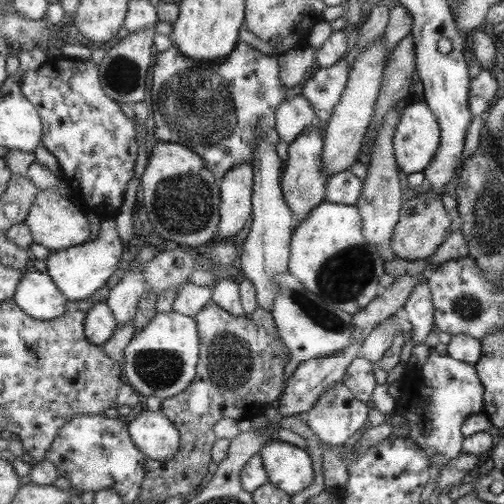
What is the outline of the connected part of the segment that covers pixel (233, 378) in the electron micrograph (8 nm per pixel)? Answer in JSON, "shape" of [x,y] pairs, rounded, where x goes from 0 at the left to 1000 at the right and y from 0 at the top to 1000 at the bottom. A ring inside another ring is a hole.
{"shape":[[[421,595],[387,629],[401,671],[391,746],[367,778],[325,792],[321,806],[321,817],[339,831],[341,839],[347,839],[361,861],[361,883],[355,897],[347,901],[347,909],[331,915],[292,913],[288,956],[284,956],[276,992],[284,998],[292,994],[327,996],[339,984],[375,992],[395,978],[395,970],[417,948],[415,925],[423,917],[419,897],[433,871],[425,853],[431,835],[444,829],[460,829],[468,835],[500,833],[514,823],[542,819],[567,772],[567,730],[577,716],[579,700],[552,661],[540,619],[516,607],[506,623],[466,625]]]}

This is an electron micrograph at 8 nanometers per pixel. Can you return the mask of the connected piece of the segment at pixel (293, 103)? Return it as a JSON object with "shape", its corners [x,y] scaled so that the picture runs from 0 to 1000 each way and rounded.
{"shape":[[[601,185],[595,188],[579,188],[577,194],[560,204],[560,210],[554,210],[548,242],[554,266],[558,266],[558,280],[573,288],[605,262],[609,250],[633,244],[617,202],[607,198]]]}

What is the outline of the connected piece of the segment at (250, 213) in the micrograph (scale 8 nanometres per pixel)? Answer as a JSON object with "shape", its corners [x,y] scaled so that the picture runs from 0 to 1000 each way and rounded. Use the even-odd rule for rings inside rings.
{"shape":[[[470,327],[437,365],[440,379],[440,433],[433,466],[460,474],[504,433],[504,329]]]}

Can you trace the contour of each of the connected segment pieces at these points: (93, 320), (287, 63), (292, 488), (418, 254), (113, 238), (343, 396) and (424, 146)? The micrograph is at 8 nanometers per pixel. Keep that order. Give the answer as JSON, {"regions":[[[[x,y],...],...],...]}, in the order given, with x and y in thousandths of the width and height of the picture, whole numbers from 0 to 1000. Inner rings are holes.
{"regions":[[[[212,599],[188,603],[171,627],[171,667],[183,681],[206,685],[232,655],[228,623]]],[[[615,91],[583,97],[552,113],[560,171],[575,181],[585,171],[601,171],[627,137],[627,97]]],[[[550,873],[530,879],[516,901],[536,956],[565,978],[581,984],[621,956],[621,913],[601,889]]],[[[855,375],[841,385],[815,391],[802,401],[794,438],[776,472],[776,494],[784,498],[788,510],[813,520],[851,512],[883,480],[883,472],[893,464],[895,444],[899,444],[899,431],[891,427],[879,397],[875,397],[875,383]]],[[[228,433],[204,435],[198,440],[198,462],[188,476],[135,494],[101,498],[91,512],[93,540],[115,562],[117,575],[133,587],[133,595],[145,599],[173,595],[208,569],[212,556],[228,544],[244,512],[244,500],[248,488],[236,472]]],[[[681,762],[665,764],[655,778],[643,782],[639,794],[605,821],[617,853],[649,885],[681,887],[690,885],[696,877],[714,865],[716,855],[726,847],[732,833],[730,798],[714,796],[704,790],[696,778],[696,768]]],[[[817,200],[812,210],[804,212],[796,244],[788,250],[788,262],[782,268],[784,310],[800,347],[841,343],[867,308],[877,280],[877,258],[869,234],[853,218],[847,202]]]]}

